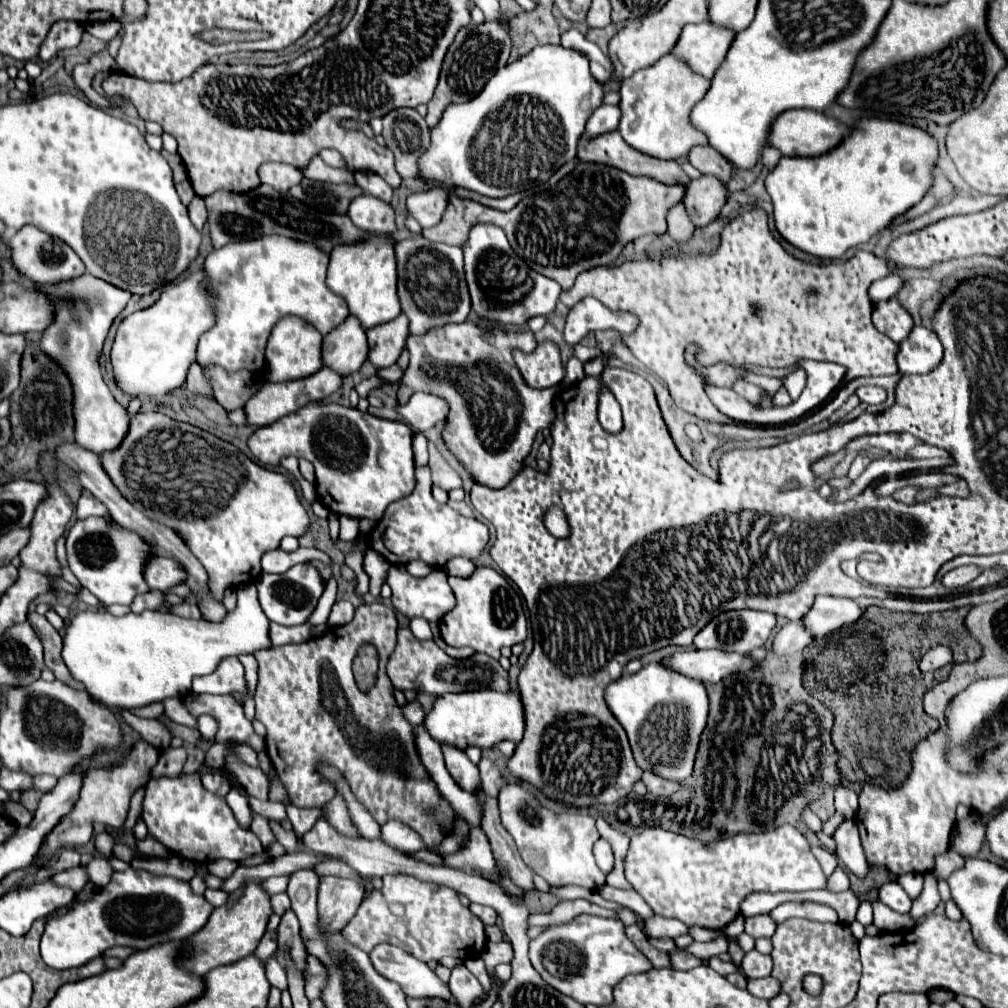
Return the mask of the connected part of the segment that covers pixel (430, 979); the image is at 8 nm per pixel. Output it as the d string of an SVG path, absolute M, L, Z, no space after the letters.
M386 942L374 946L370 960L376 972L392 982L398 982L408 998L440 998L456 1002L450 986L442 982L426 962L414 960L414 956L398 946Z

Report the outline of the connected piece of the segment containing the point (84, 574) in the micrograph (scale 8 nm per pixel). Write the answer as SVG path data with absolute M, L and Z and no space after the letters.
M104 518L78 520L66 536L66 554L68 554L68 566L70 566L72 574L80 580L82 588L88 588L104 604L126 604L128 606L136 594L150 590L146 586L146 582L142 580L142 556L140 556L142 552L152 554L152 548L136 532L130 532L116 524L110 524Z

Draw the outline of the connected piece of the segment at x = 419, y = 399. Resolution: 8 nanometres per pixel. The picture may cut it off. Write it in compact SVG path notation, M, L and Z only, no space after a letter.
M416 392L406 406L398 406L398 412L402 414L402 418L406 416L406 422L412 428L416 428L418 432L426 432L448 418L450 406L442 396Z

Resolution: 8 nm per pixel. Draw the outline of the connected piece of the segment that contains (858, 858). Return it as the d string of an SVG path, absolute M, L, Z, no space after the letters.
M844 820L832 834L834 842L836 842L836 856L840 858L840 862L854 872L856 876L864 878L868 872L868 862L866 856L862 852L862 844L860 844L860 836L858 836L858 828L856 822L852 820Z

